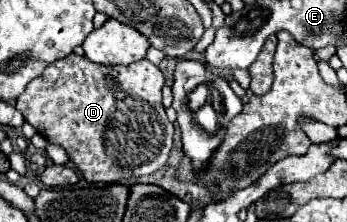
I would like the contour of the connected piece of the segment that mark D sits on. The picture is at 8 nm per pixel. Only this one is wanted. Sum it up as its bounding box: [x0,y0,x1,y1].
[16,54,174,184]

